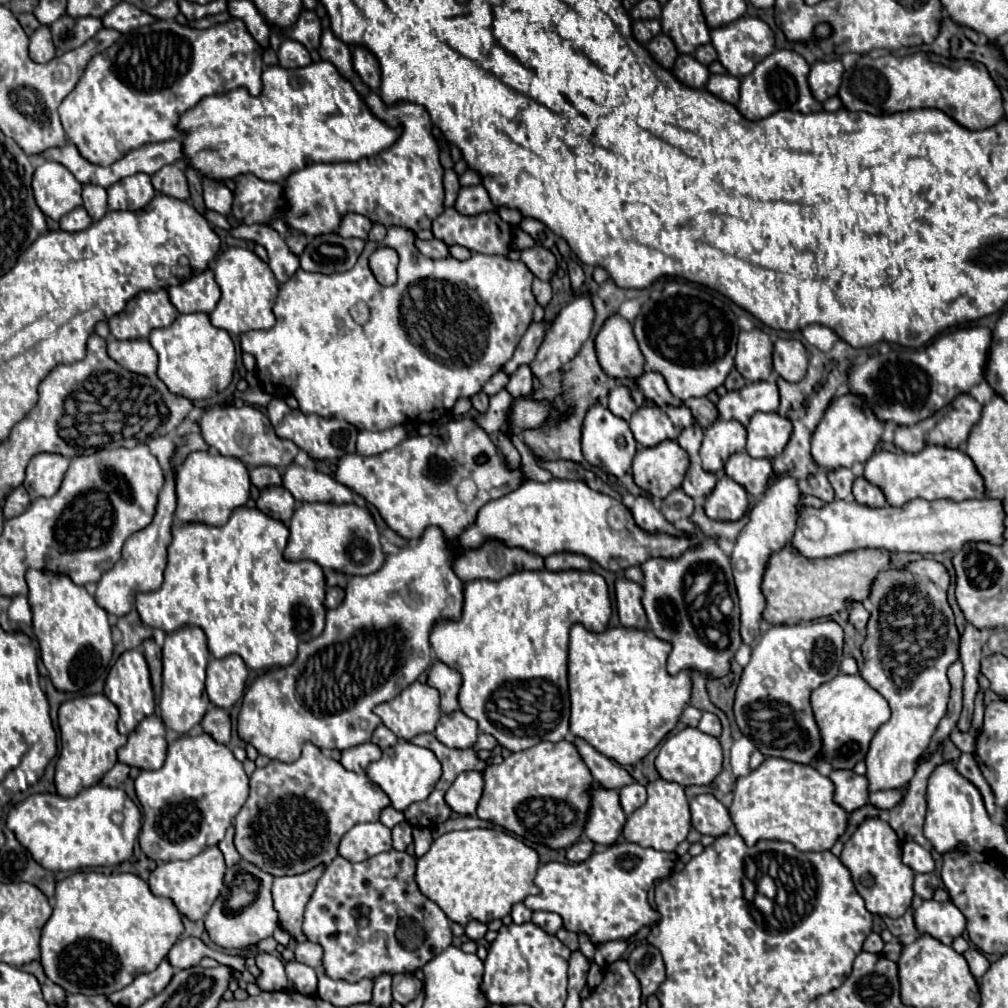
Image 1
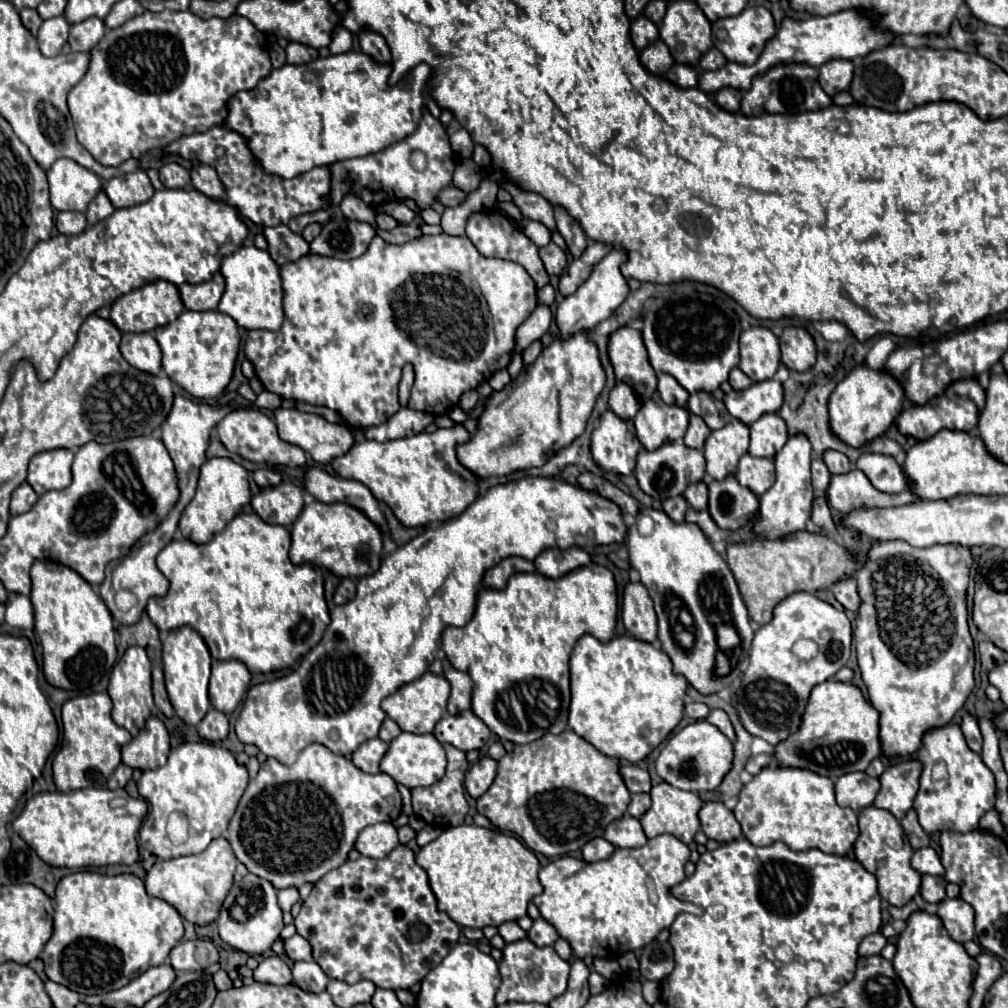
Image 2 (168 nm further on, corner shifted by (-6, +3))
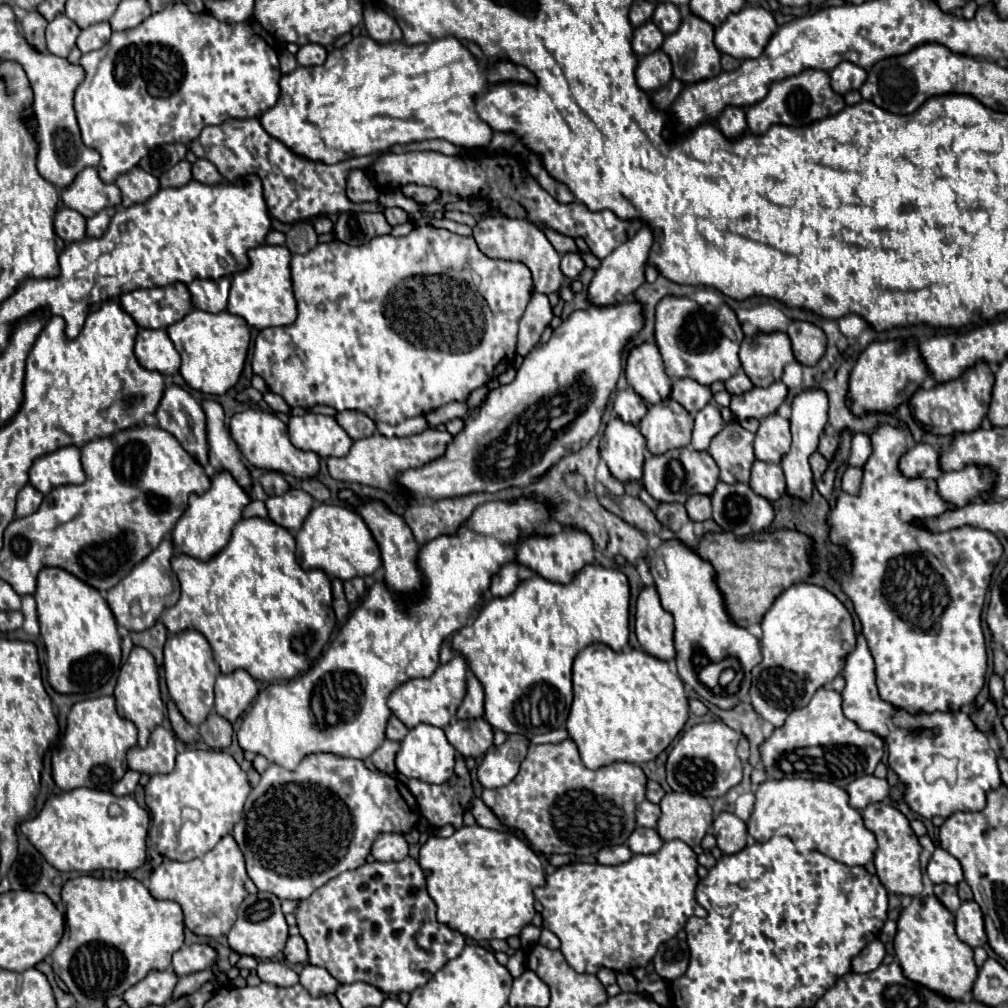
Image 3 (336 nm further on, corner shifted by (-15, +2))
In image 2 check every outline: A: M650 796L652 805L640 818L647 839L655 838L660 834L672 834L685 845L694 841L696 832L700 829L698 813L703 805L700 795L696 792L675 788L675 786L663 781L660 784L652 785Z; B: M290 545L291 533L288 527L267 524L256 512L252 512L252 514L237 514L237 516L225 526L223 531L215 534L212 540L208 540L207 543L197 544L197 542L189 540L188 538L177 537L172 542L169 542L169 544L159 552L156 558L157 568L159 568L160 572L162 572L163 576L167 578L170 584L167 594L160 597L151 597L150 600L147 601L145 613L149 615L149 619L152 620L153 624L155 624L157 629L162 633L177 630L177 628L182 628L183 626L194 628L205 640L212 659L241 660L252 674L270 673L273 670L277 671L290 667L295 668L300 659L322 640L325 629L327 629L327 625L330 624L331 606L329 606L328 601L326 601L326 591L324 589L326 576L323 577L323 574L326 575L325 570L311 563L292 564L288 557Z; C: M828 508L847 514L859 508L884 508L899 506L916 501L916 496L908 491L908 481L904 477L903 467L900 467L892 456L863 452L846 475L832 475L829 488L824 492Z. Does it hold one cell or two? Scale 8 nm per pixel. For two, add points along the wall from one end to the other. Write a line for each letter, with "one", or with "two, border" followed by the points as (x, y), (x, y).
A: one
B: one
C: two, border (853, 466), (860, 470), (868, 481), (881, 491), (893, 494), (904, 489), (907, 490)

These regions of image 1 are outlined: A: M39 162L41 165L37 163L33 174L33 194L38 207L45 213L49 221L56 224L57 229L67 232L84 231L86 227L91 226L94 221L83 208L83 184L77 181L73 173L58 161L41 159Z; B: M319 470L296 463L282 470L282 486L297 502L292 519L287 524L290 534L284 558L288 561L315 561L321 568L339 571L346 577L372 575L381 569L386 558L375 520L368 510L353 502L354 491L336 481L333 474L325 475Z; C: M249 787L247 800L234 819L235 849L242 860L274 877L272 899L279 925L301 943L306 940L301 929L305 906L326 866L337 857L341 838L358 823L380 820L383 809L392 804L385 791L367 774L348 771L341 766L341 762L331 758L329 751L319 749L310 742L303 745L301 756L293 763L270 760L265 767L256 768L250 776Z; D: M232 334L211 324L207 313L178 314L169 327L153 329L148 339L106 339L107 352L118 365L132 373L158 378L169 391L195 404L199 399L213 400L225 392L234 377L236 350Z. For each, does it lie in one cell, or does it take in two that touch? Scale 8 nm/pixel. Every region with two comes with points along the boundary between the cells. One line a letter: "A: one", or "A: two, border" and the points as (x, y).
A: two, border (82, 206), (73, 208), (55, 223)
B: two, border (352, 502), (300, 501), (297, 503)
C: two, border (325, 866), (319, 864), (299, 874), (276, 876), (274, 878)
D: two, border (148, 339), (150, 346), (157, 356), (157, 376)

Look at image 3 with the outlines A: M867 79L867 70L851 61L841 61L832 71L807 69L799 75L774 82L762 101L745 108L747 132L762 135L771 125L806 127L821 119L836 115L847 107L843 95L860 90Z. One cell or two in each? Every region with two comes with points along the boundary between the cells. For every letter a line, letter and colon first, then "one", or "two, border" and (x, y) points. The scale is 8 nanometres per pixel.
A: two, border (829, 72), (829, 85), (842, 96)

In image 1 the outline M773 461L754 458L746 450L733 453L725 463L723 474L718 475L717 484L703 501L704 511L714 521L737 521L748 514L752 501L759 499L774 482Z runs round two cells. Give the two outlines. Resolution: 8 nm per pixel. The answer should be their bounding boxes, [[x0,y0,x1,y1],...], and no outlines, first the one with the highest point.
[[723,450,774,501],[703,474,750,521]]

